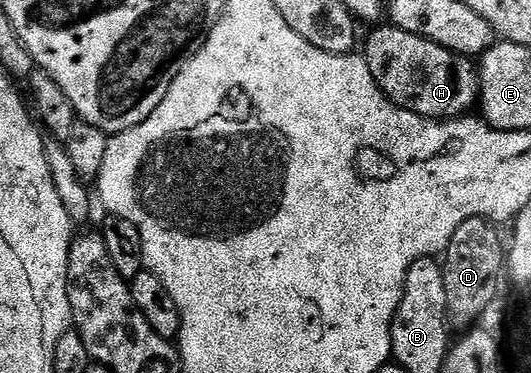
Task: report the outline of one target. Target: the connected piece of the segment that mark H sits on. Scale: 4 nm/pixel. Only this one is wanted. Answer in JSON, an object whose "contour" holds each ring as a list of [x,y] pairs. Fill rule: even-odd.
{"contour":[[[379,25],[367,39],[365,58],[369,65],[369,73],[377,81],[382,91],[399,106],[409,109],[424,119],[446,121],[466,116],[470,107],[474,108],[479,101],[479,73],[476,64],[466,55],[445,49],[425,37],[417,37],[405,29],[394,25]]]}

